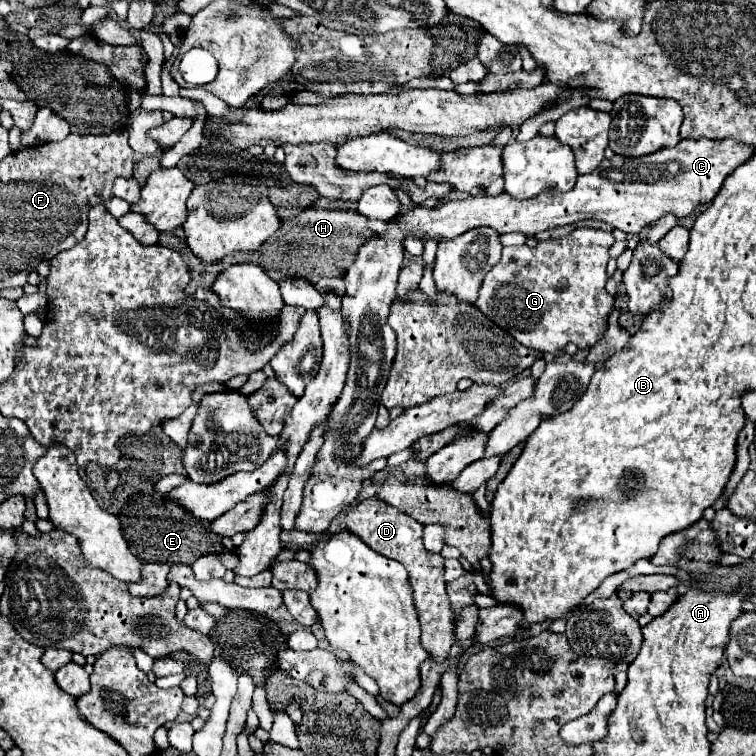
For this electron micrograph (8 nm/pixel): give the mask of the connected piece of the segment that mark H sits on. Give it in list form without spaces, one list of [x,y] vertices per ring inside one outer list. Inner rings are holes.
[[[289,184],[289,186],[273,186],[269,188],[269,200],[271,204],[279,206],[293,206],[287,208],[287,216],[283,216],[283,228],[273,234],[267,242],[263,242],[263,246],[259,246],[255,252],[239,252],[239,254],[231,254],[227,258],[221,258],[219,262],[211,262],[207,266],[203,266],[195,254],[189,258],[189,266],[193,276],[197,278],[197,282],[193,282],[193,286],[203,286],[203,288],[211,288],[215,276],[229,268],[231,264],[239,264],[239,262],[253,262],[257,266],[261,266],[273,280],[283,280],[283,278],[305,278],[307,282],[315,284],[321,276],[333,278],[333,276],[343,276],[347,272],[347,268],[351,266],[351,262],[355,260],[355,254],[359,250],[359,246],[363,244],[363,240],[369,234],[375,234],[373,230],[367,228],[367,218],[363,218],[363,214],[355,212],[355,210],[341,210],[341,208],[327,208],[323,202],[329,202],[327,198],[319,198],[315,194],[313,186],[299,186],[299,184]]]

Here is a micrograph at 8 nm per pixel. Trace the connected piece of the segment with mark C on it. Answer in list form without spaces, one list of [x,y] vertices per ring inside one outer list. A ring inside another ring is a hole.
[[[707,138],[681,140],[673,148],[665,148],[665,150],[659,150],[655,154],[647,154],[643,158],[623,158],[619,154],[615,154],[611,160],[605,158],[597,170],[593,170],[589,174],[579,174],[575,188],[569,192],[563,192],[563,194],[539,194],[539,196],[527,198],[527,200],[517,200],[513,196],[509,196],[507,192],[501,192],[497,196],[485,194],[483,198],[471,198],[469,196],[465,200],[449,200],[449,202],[445,202],[433,210],[417,206],[411,212],[399,214],[399,218],[401,218],[401,226],[407,234],[413,234],[417,238],[427,234],[433,240],[455,238],[455,236],[471,230],[471,228],[477,228],[477,226],[491,226],[501,234],[505,234],[505,232],[537,234],[537,232],[543,232],[543,230],[549,230],[555,226],[573,224],[573,222],[583,220],[583,218],[597,218],[597,220],[611,224],[613,228],[623,230],[625,234],[639,234],[639,230],[643,230],[647,224],[659,220],[667,212],[673,212],[677,218],[683,218],[683,216],[691,214],[699,204],[711,202],[717,196],[717,192],[721,190],[725,176],[731,174],[743,162],[747,162],[753,152],[755,152],[753,146],[733,142],[733,140],[707,140]]]

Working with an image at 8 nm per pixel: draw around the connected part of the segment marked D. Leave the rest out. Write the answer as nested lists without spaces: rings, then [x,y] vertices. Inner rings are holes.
[[[367,498],[359,504],[351,506],[345,514],[347,530],[355,536],[359,536],[369,548],[375,552],[393,558],[401,562],[409,572],[409,586],[413,590],[415,598],[415,610],[421,622],[421,642],[423,648],[431,654],[433,660],[441,662],[447,658],[449,648],[455,640],[453,634],[453,612],[449,606],[449,598],[445,592],[445,558],[441,554],[429,552],[423,546],[423,524],[415,522],[415,518],[395,510],[387,502],[381,502],[379,498]]]

